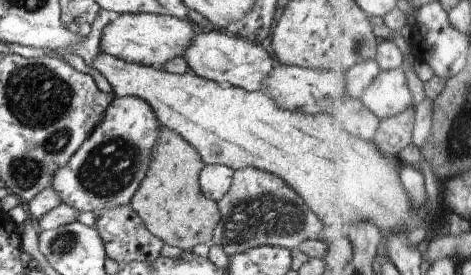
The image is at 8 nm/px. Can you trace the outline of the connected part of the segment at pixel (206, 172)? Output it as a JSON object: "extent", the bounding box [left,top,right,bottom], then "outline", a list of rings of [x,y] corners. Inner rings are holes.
{"extent":[199,164,233,203],"outline":[[[220,164],[203,166],[199,175],[202,194],[218,203],[229,192],[233,180],[233,170]]]}

